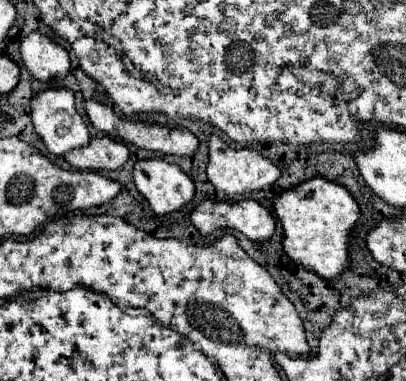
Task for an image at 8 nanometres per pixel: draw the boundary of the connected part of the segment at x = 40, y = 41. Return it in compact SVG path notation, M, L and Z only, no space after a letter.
M30 33L20 45L20 55L28 73L38 81L46 83L52 77L66 77L70 73L68 51L42 33Z

